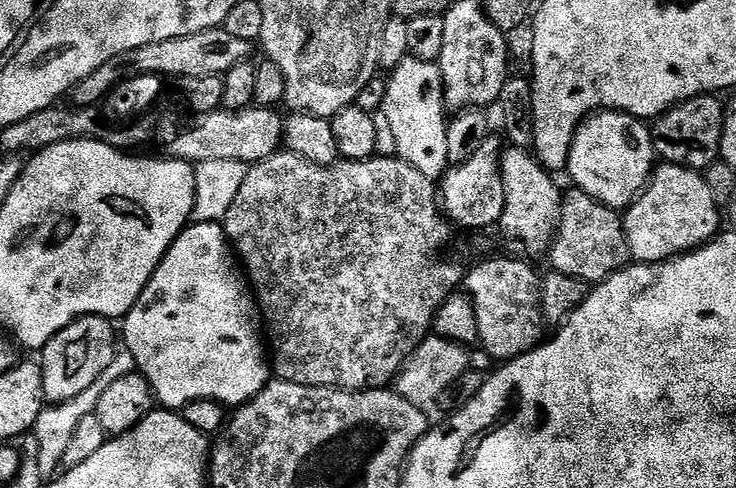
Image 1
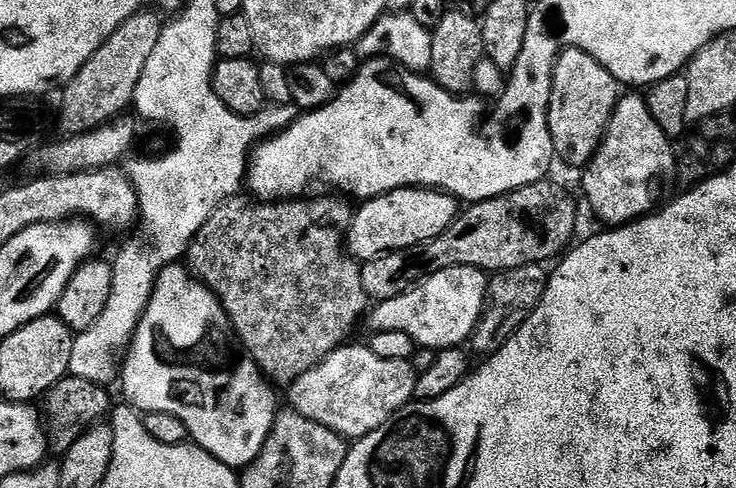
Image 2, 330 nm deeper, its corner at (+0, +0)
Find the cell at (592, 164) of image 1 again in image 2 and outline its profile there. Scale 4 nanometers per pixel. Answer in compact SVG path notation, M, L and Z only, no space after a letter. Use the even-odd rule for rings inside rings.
M566 48L556 59L552 89L548 95L548 125L555 159L577 170L583 169L600 148L605 130L616 109L622 86L590 54Z

